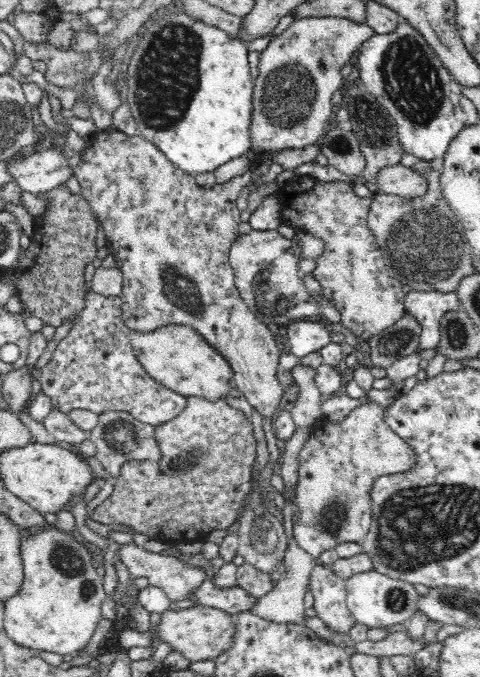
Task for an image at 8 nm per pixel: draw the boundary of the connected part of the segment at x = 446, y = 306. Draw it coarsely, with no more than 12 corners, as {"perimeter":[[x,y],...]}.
{"perimeter":[[457,292],[405,294],[406,311],[422,324],[418,350],[436,349],[441,318],[461,308]]}

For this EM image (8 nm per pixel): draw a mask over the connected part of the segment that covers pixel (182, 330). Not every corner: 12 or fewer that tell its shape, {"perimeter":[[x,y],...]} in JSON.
{"perimeter":[[192,325],[129,339],[144,370],[182,396],[232,392],[232,365]]}

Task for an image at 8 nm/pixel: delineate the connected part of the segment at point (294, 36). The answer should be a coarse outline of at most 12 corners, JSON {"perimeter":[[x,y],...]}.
{"perimeter":[[294,21],[260,56],[255,164],[319,143],[342,69],[375,36]]}

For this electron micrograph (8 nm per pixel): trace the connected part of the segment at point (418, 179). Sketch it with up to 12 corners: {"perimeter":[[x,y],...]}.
{"perimeter":[[396,164],[378,172],[377,191],[406,200],[428,194],[422,172]]}

